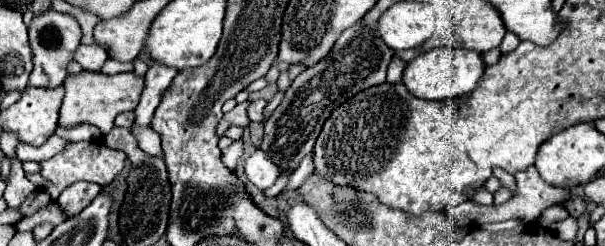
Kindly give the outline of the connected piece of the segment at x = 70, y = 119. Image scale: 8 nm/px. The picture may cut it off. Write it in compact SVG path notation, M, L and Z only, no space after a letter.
M82 72L78 76L68 76L64 82L66 96L60 108L60 126L76 126L76 124L94 124L102 134L108 134L114 126L114 118L120 112L134 110L140 102L140 94L144 90L144 78L134 72L122 72L116 76L104 76L100 72Z

